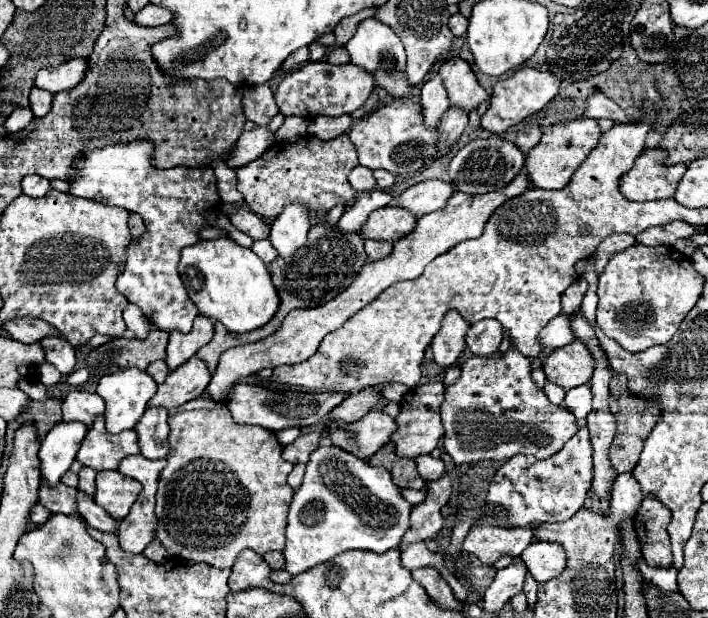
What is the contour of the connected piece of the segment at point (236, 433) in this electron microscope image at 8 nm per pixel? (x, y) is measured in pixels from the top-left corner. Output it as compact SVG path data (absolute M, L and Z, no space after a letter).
M225 408L191 410L169 416L169 446L167 466L159 476L157 490L157 530L155 538L167 548L169 556L179 556L193 562L205 562L215 568L231 568L241 550L251 548L259 556L269 550L283 550L287 506L293 490L287 486L287 474L293 464L281 458L281 444L271 430L249 424L235 424Z

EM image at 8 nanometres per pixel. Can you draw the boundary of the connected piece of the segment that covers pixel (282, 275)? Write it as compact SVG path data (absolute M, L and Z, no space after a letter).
M317 224L311 226L309 236L307 236L307 244L303 248L299 248L291 258L281 258L277 256L271 264L269 264L269 272L273 278L273 284L279 292L279 310L275 314L275 318L271 318L271 322L267 322L267 326L261 326L259 330L251 330L247 334L231 334L221 322L215 322L215 336L209 344L205 344L197 356L203 358L209 366L211 372L215 372L219 356L233 348L233 346L243 346L243 344L251 344L255 340L261 340L269 334L273 334L275 330L279 330L283 318L295 310L295 308L317 308L325 302L331 302L339 292L347 290L351 286L351 282L355 280L355 276L361 272L363 264L367 262L367 254L363 248L363 238L361 234L349 234L339 230L339 226L329 226L329 224Z

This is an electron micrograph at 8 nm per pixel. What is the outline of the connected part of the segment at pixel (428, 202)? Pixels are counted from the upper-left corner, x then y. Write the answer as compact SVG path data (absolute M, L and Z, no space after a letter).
M425 180L425 182L419 182L419 184L407 188L397 198L395 206L405 208L415 216L423 216L423 214L441 210L447 204L447 198L451 198L453 192L455 192L455 188L449 182Z

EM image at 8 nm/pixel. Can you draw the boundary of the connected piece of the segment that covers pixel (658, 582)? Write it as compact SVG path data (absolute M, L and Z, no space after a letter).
M643 560L639 562L639 570L643 574L643 580L663 592L679 592L677 588L677 570L675 568L665 568L665 570L659 570L659 568L651 568L647 566Z

